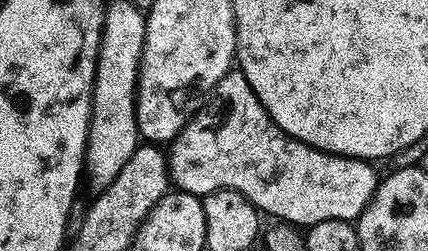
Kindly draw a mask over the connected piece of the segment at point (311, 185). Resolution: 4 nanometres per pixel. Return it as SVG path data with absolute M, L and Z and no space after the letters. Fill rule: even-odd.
M234 68L226 72L223 80L219 80L219 84L212 92L211 97L206 101L205 105L198 110L196 116L177 133L171 145L167 150L169 159L169 171L178 191L204 196L215 192L216 190L234 190L239 192L245 199L257 207L262 215L272 216L274 219L288 222L290 226L298 228L308 228L315 224L323 224L323 220L343 220L344 222L353 222L361 217L362 212L367 208L367 204L371 200L371 196L377 190L379 174L373 171L374 163L363 158L342 158L339 154L328 154L322 150L311 148L307 144L303 144L299 140L295 140L290 134L285 134L279 127L273 123L271 116L263 108L263 104L255 96L255 92L251 88L251 84L247 84L247 76L243 76L243 72L239 68Z

